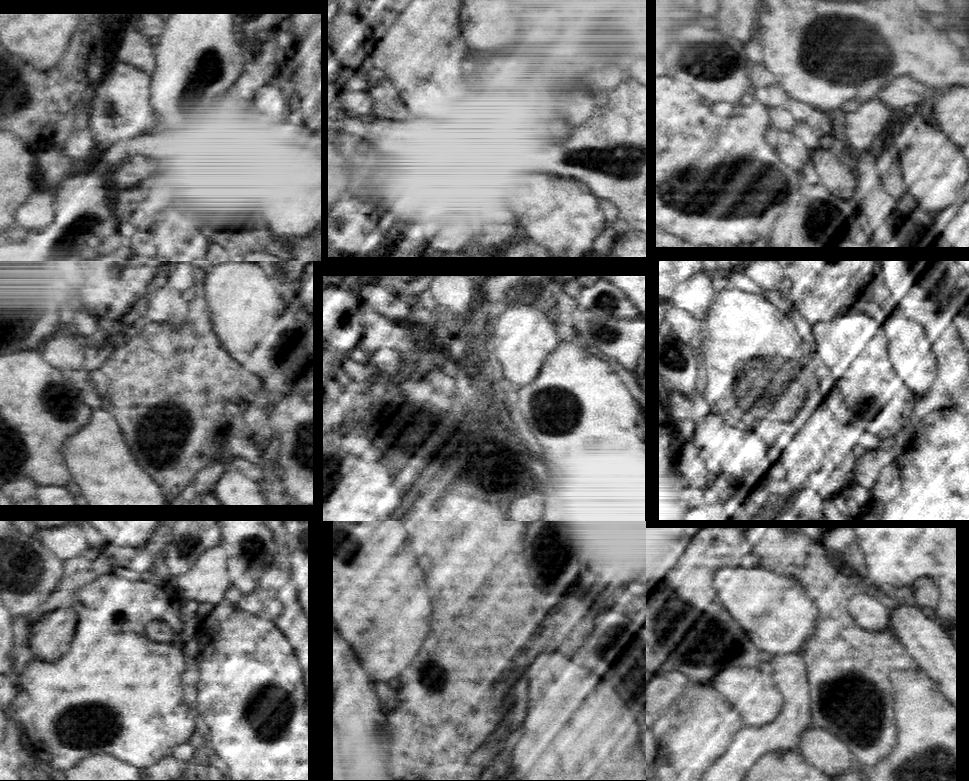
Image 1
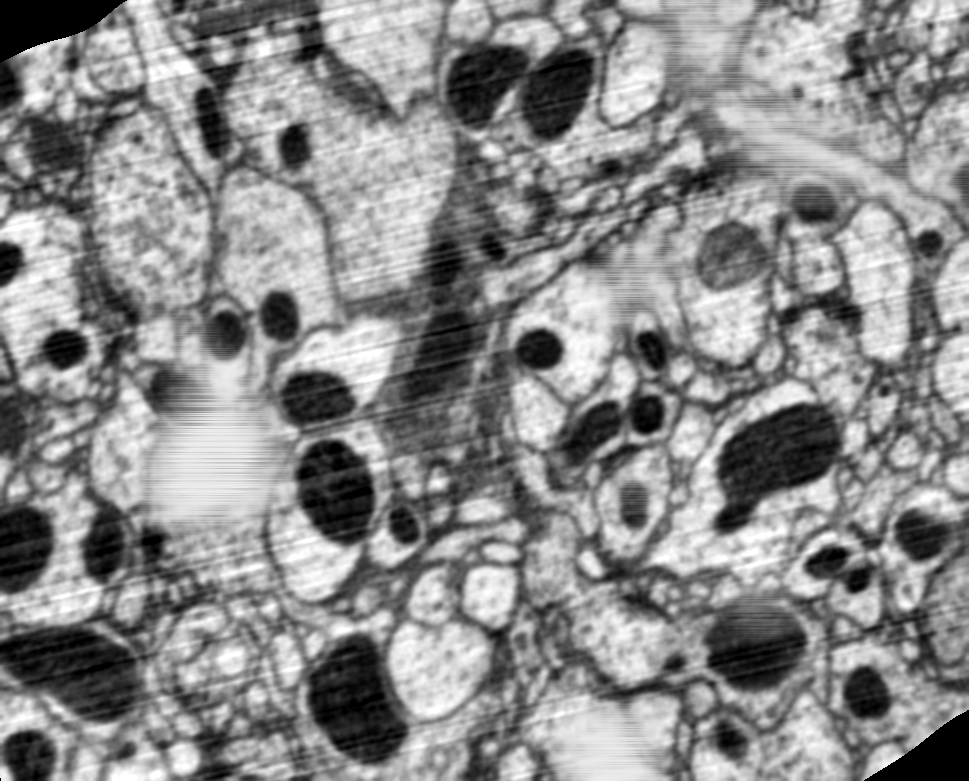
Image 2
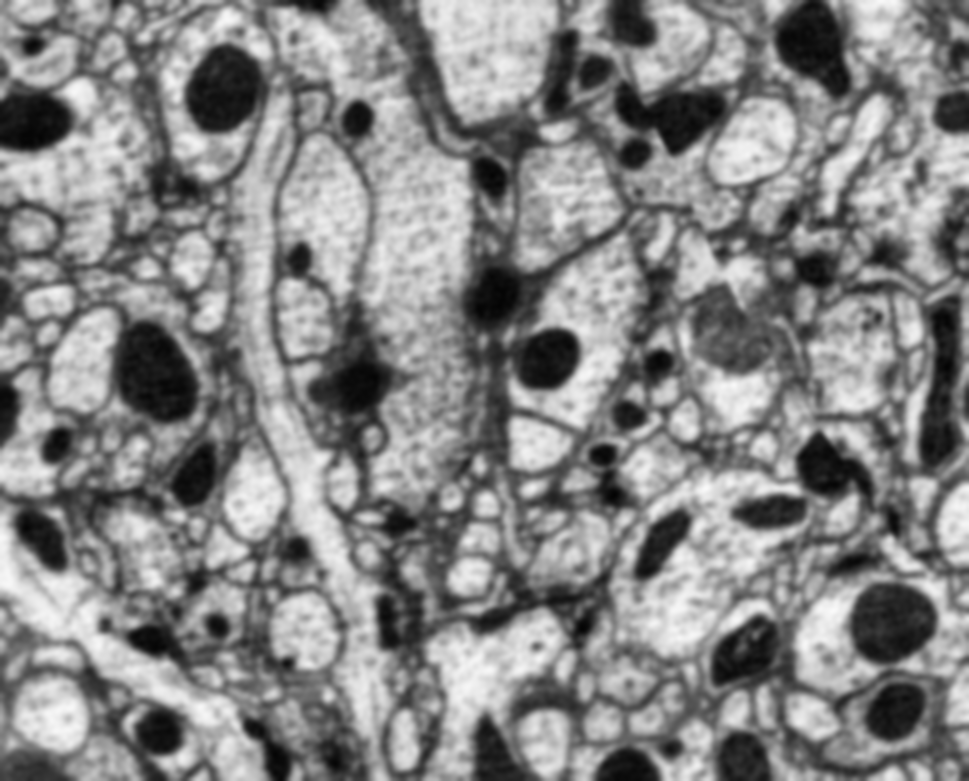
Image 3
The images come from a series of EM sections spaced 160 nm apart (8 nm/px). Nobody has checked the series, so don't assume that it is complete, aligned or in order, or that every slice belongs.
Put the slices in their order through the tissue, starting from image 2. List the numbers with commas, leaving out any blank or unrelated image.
2, 1, 3

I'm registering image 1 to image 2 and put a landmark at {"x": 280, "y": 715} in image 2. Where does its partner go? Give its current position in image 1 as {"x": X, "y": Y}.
{"x": 150, "y": 212}

